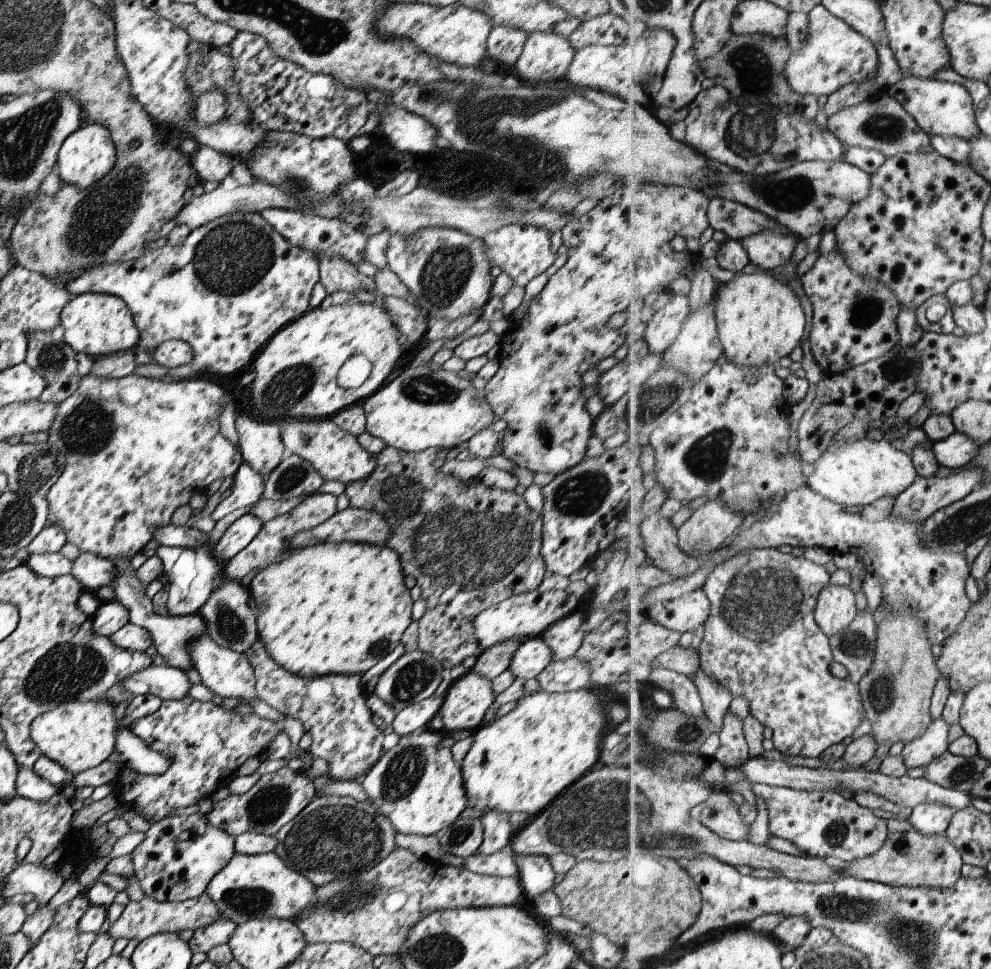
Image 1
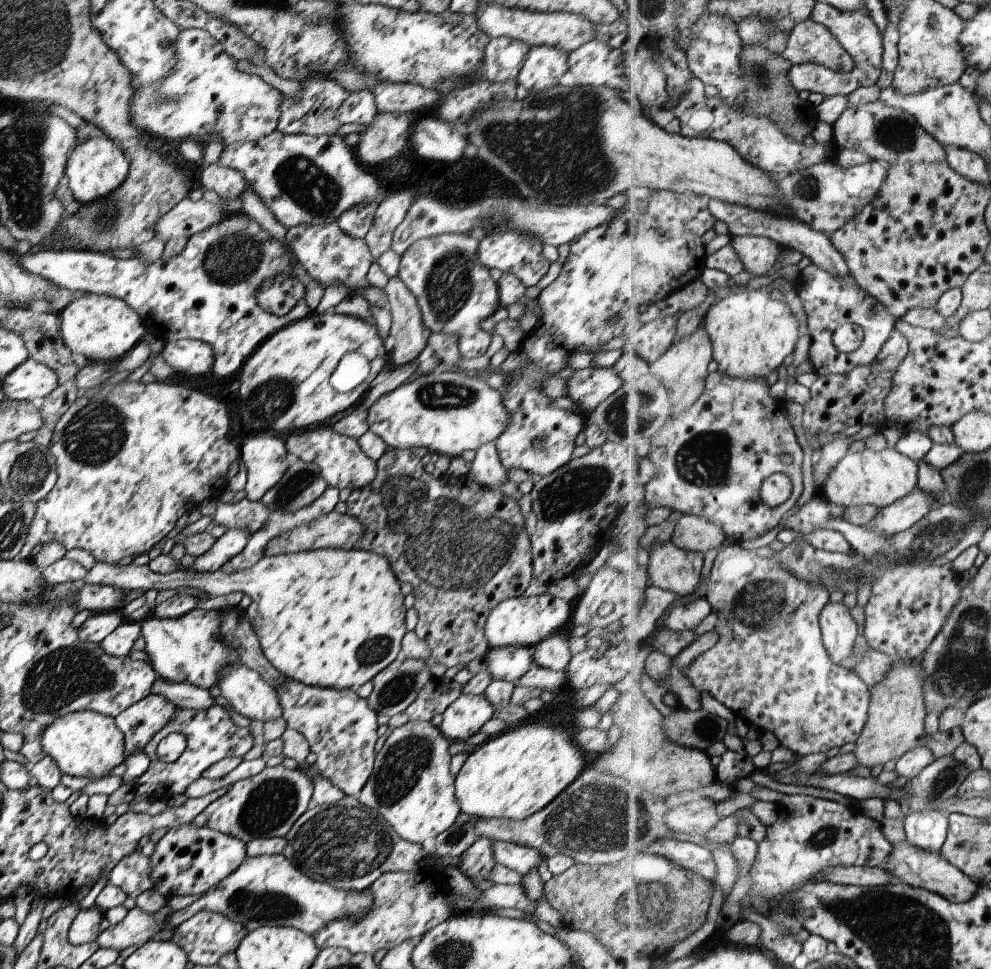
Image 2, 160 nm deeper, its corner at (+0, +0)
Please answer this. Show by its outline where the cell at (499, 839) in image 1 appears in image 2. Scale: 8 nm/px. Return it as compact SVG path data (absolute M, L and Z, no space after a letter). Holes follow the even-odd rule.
M477 837L475 842L458 856L456 866L467 878L475 880L490 878L489 873L494 865L491 843L491 839Z

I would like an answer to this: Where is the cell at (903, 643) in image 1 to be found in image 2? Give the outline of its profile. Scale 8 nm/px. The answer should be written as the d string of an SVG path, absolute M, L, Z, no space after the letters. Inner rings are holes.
M895 660L891 672L879 685L871 688L872 699L870 713L864 731L851 751L856 758L856 766L865 766L869 770L885 766L891 760L902 759L907 752L918 746L926 746L929 735L926 734L926 716L928 715L924 682L920 664L911 665L911 661Z

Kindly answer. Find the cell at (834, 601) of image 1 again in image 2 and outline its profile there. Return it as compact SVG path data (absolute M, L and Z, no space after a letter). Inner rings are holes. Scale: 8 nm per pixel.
M828 602L820 614L820 626L833 662L841 662L854 652L859 632L855 618L845 604Z

